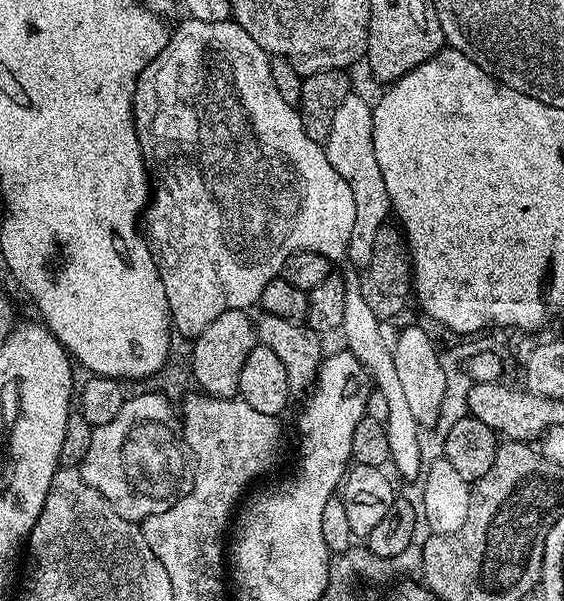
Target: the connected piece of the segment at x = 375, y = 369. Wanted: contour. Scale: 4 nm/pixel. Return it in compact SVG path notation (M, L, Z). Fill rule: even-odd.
M348 269L343 272L343 277L346 285L346 313L344 314L342 336L344 335L345 341L348 342L345 343L347 350L351 351L364 364L374 382L375 390L380 391L382 397L386 397L390 408L390 417L386 426L390 437L391 466L393 468L396 466L396 471L402 478L419 480L422 468L426 463L424 451L420 448L422 428L418 421L414 421L414 413L410 410L398 373L394 369L389 340L384 340L384 335L380 332L382 321L371 311L370 305L366 305L366 297L362 297L361 272L356 269Z

